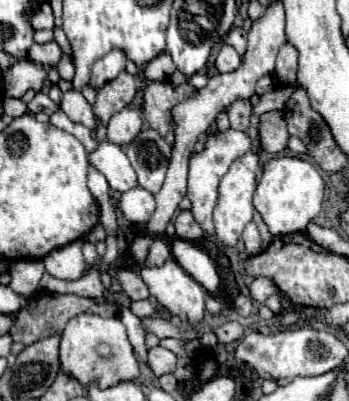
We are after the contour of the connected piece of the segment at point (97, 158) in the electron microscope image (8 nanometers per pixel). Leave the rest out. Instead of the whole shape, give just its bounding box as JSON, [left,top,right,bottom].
[88,141,138,193]

